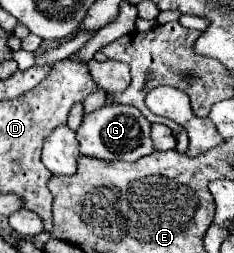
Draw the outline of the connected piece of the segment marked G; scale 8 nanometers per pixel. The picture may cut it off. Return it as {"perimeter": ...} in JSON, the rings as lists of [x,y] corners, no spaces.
{"perimeter":[[[104,106],[90,116],[84,118],[82,126],[76,132],[76,138],[80,142],[80,154],[98,158],[98,160],[126,160],[134,162],[142,156],[148,156],[154,152],[154,142],[150,140],[150,122],[140,114],[134,106]]]}

